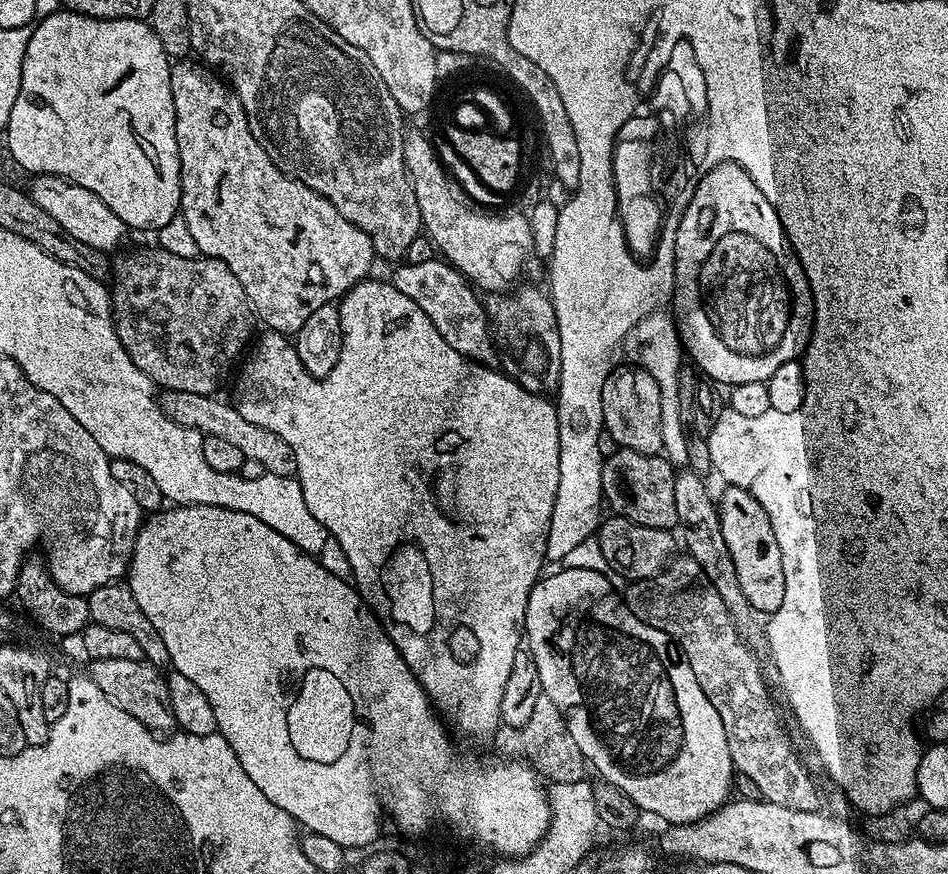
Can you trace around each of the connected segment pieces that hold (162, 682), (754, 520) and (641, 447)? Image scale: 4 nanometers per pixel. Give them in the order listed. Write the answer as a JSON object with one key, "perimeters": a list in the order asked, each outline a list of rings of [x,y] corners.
{"perimeters":[[[[106,658],[92,660],[88,668],[88,675],[94,684],[120,709],[126,710],[148,729],[166,734],[175,727],[167,677],[157,665],[145,659]]],[[[731,486],[723,490],[725,492],[718,496],[722,538],[726,538],[726,550],[730,550],[730,558],[734,558],[734,570],[738,570],[742,594],[746,594],[746,602],[750,602],[753,612],[776,612],[786,595],[786,574],[782,574],[782,550],[778,550],[778,538],[774,538],[770,514],[762,510],[754,494]]],[[[621,366],[606,378],[602,386],[604,432],[612,435],[613,445],[638,450],[638,454],[659,456],[664,450],[662,398],[658,382],[644,368]]]]}

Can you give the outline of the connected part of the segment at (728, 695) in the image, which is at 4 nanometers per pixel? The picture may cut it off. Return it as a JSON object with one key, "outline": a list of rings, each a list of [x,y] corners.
{"outline":[[[687,554],[681,556],[681,560],[673,559],[652,579],[632,580],[623,589],[624,603],[639,620],[655,628],[661,628],[679,644],[684,659],[690,662],[690,670],[694,670],[694,678],[698,678],[698,686],[702,686],[702,694],[710,698],[710,706],[714,706],[714,710],[718,710],[718,718],[722,718],[722,726],[726,730],[726,746],[730,746],[733,769],[746,774],[746,778],[750,778],[750,782],[758,786],[760,796],[770,804],[786,806],[786,810],[821,811],[820,792],[816,789],[811,774],[804,769],[799,754],[792,749],[783,726],[780,725],[780,716],[772,705],[772,698],[768,694],[767,686],[764,685],[764,676],[760,673],[760,666],[756,662],[757,655],[740,635],[739,628],[726,610],[726,602],[722,602],[718,590],[714,590],[702,566],[698,566],[698,562],[694,562]]]}

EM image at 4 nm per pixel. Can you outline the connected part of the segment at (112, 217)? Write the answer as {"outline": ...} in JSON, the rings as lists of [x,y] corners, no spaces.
{"outline":[[[32,176],[30,182],[32,185],[27,185],[26,191],[33,202],[42,206],[42,210],[46,210],[46,214],[58,221],[72,237],[86,242],[86,246],[94,246],[94,250],[109,254],[117,251],[115,248],[123,242],[126,229],[122,218],[118,218],[98,194],[90,194],[86,186],[72,184],[62,176]]]}

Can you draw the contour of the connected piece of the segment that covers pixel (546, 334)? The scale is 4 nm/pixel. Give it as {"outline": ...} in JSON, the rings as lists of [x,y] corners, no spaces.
{"outline":[[[522,284],[499,295],[489,295],[486,308],[489,313],[494,314],[495,335],[499,339],[501,336],[528,363],[529,374],[536,376],[533,380],[523,381],[525,390],[552,394],[560,386],[560,355],[562,354],[552,297],[543,287],[531,288],[528,284]]]}

